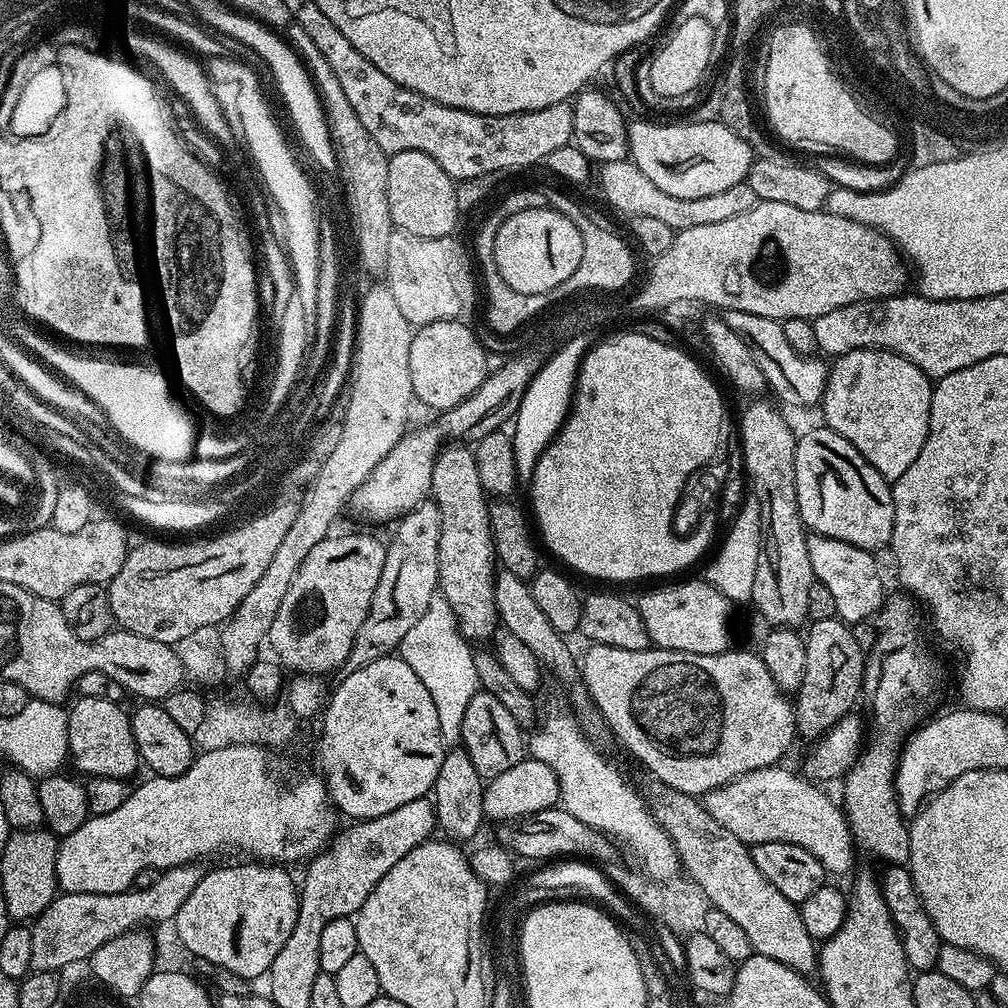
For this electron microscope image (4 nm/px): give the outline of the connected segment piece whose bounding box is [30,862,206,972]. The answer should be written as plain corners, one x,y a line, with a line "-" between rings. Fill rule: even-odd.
200,862
179,864
163,869
157,875
154,886
149,888
133,887
118,894
60,892
46,906
44,912
31,921
32,972
61,970
79,965
81,962
87,962
94,950
98,950
98,946
106,946
106,942
126,932
148,926
144,924
159,926
175,921
178,910
182,910
182,902
186,902
186,898
194,894
194,886
202,882
205,871
205,865

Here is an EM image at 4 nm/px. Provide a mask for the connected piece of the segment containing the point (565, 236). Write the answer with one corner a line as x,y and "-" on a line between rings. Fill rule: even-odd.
552,207
542,209
523,210
506,218
497,231
496,240
491,241
492,259
497,264
502,278
506,280
516,291
522,294
538,294
539,292
551,292
552,288
566,282
574,270
578,270
578,262
582,259
583,240
576,224

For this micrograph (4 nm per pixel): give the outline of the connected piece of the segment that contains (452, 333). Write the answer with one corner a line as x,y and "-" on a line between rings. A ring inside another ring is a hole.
434,322
419,325
412,333
410,342
410,382
415,388
415,399
424,404
461,404
472,389
480,385
482,374
487,373
490,363
480,356
480,340
464,322

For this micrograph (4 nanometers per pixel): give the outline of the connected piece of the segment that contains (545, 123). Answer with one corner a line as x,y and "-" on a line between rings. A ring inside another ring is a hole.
350,46
350,50
344,50
344,62
350,62
350,80
356,80
356,104
354,106
354,114
358,114
362,126
366,126
366,130
370,133
370,138
374,138
374,142
378,142
378,146
385,154
393,152
405,152
406,150
418,150
422,154
426,154
430,158
434,158
434,162
438,162
438,166
442,166
442,170
446,170
446,174
451,176
453,181
459,182
466,178
478,178
478,174
483,172
503,172
511,173
511,168
528,168
531,164
547,161
550,154
554,154
554,150
558,150
562,146
573,143
572,131
574,130
574,110
572,104
565,102
546,106
544,109
535,109
533,112
510,113
505,116
486,116
482,113
468,112
465,109
452,108
448,104
439,104
434,100
428,100
422,94
412,92
409,88
404,88
398,82
394,82
394,78
390,78
386,74
382,74
382,70
378,70
378,66
374,66
374,62
367,60
358,50
354,50
354,46

